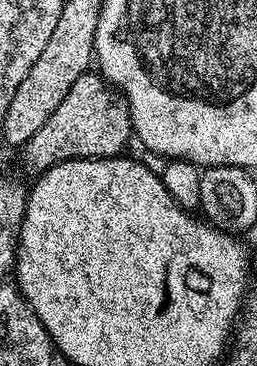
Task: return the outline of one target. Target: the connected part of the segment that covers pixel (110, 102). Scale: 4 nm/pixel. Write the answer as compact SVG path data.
M100 72L81 73L71 86L71 91L55 107L51 119L31 135L31 139L20 150L21 161L32 175L40 175L52 165L64 161L78 161L88 157L115 157L134 136L133 120L125 98L101 76Z

